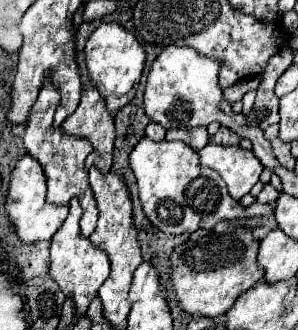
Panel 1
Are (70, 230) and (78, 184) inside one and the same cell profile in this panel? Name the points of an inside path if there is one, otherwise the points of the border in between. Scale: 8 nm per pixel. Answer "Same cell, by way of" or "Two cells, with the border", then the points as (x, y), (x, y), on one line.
Two cells, with the border (69, 205), (69, 202), (74, 197), (77, 197), (79, 199), (81, 208), (84, 210), (84, 214), (80, 219), (81, 236), (90, 238)

